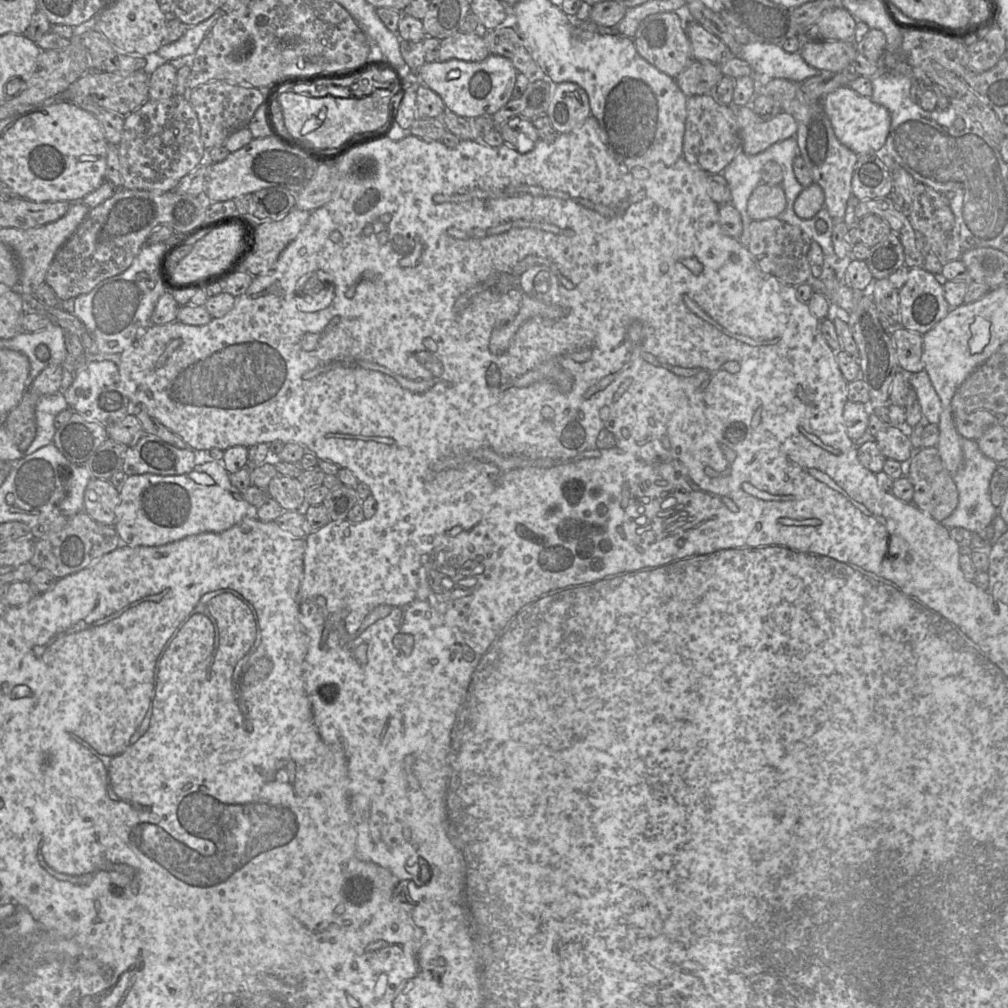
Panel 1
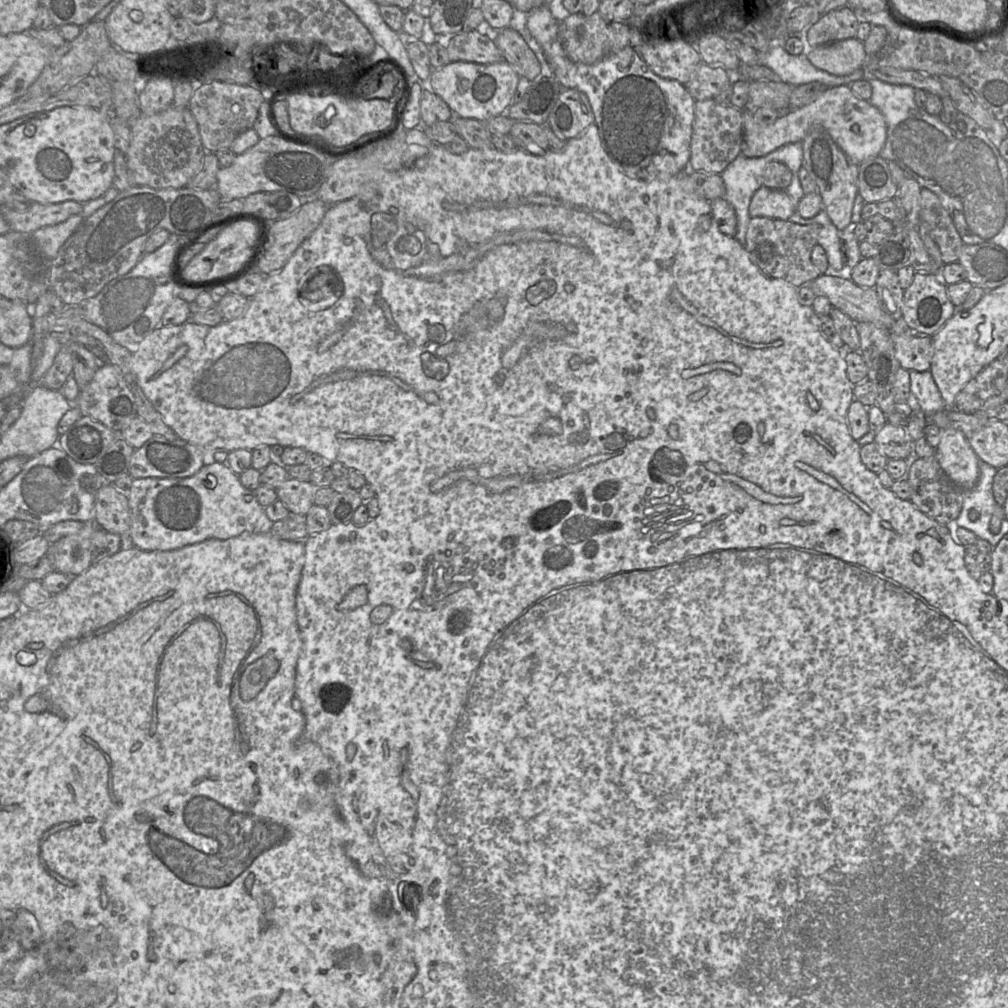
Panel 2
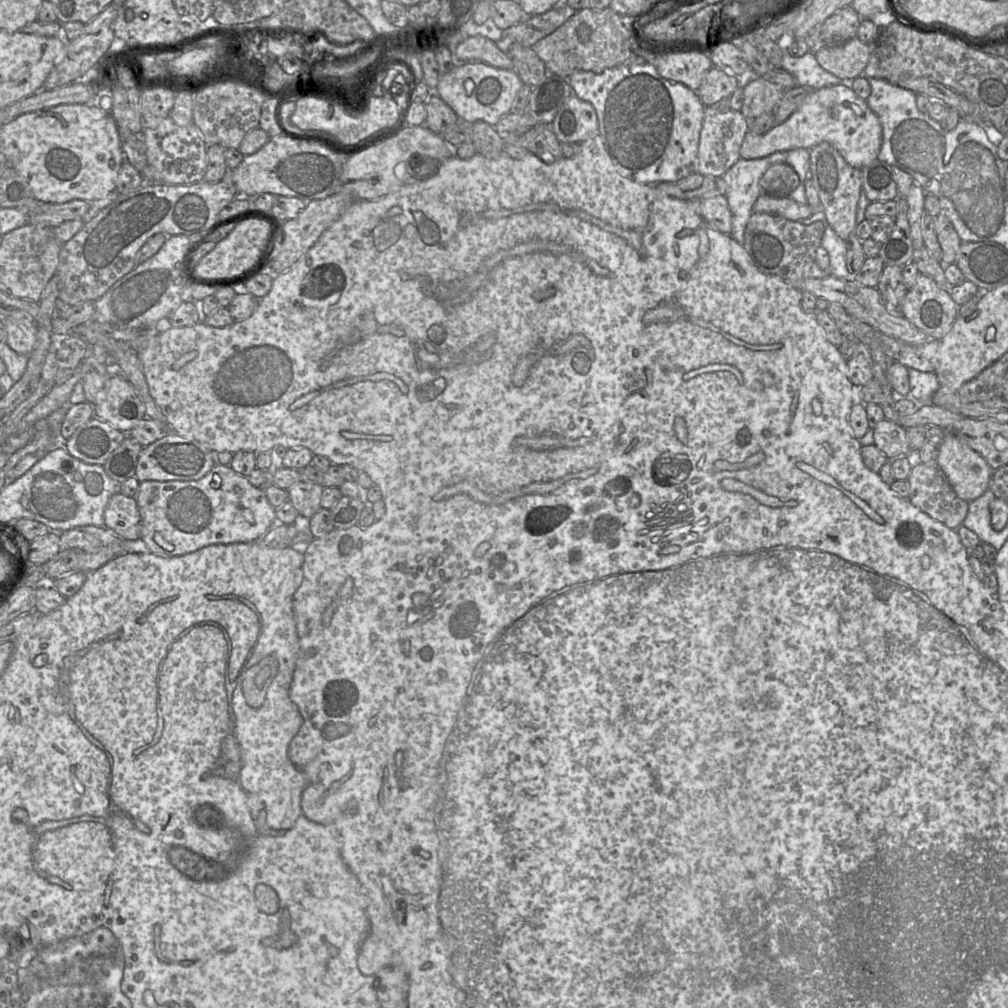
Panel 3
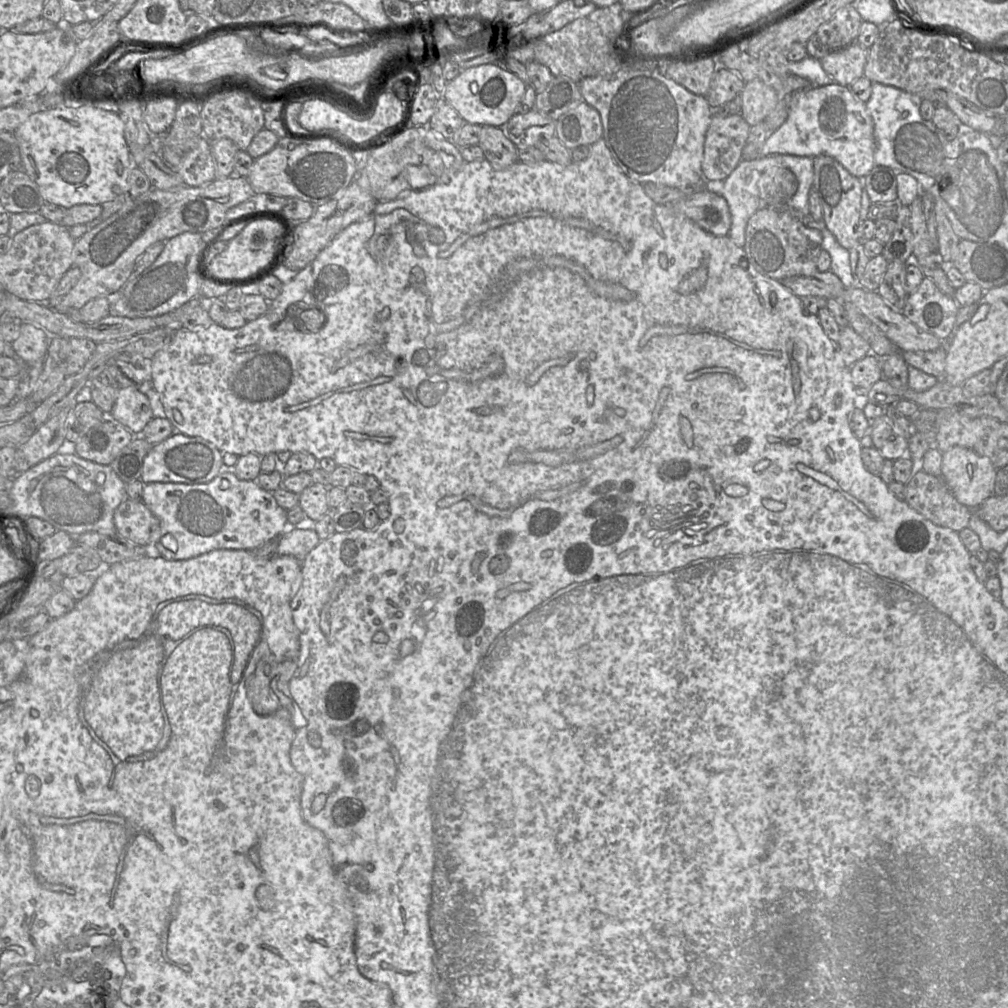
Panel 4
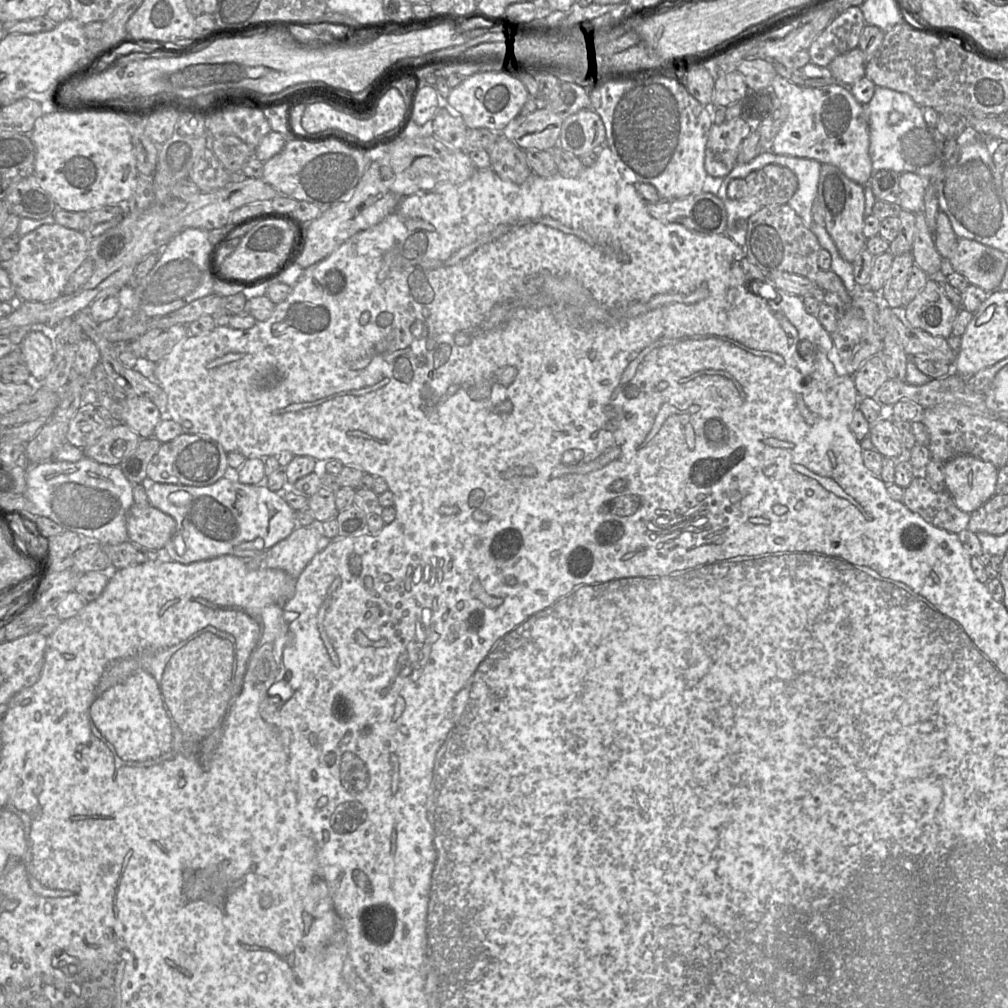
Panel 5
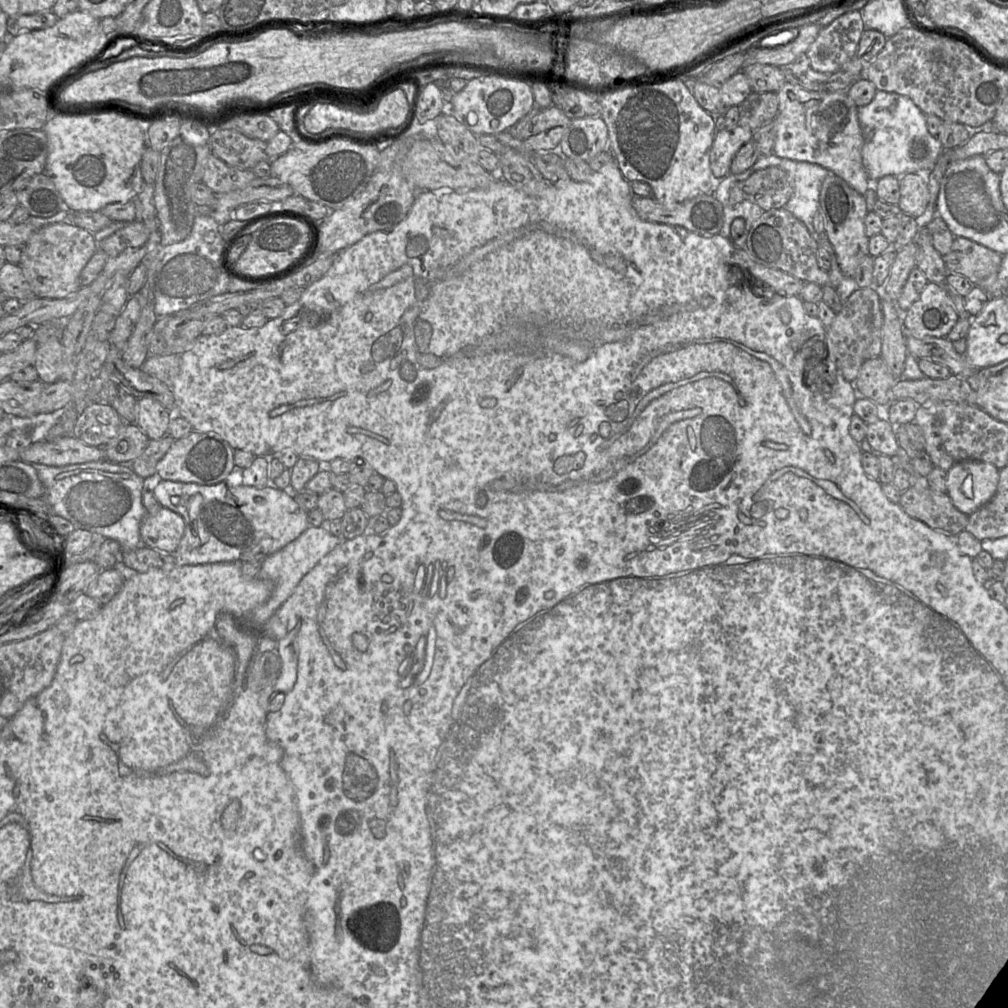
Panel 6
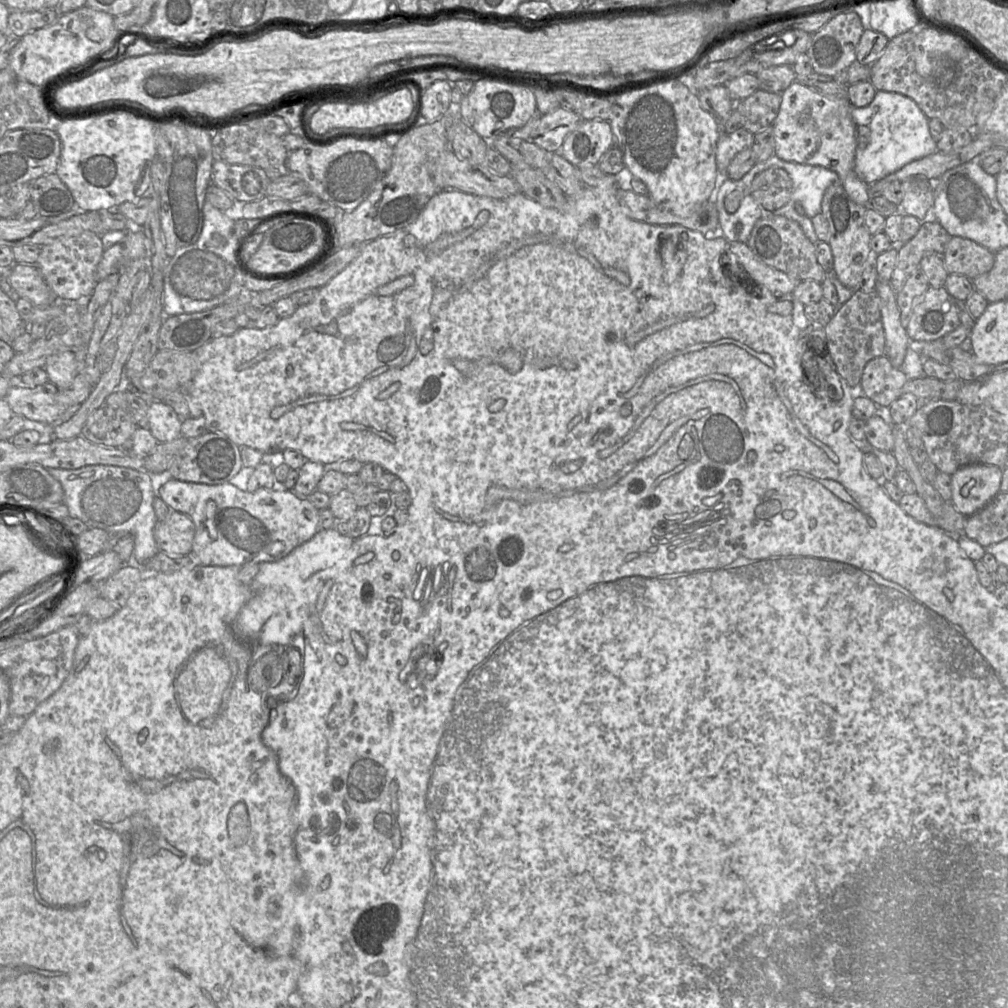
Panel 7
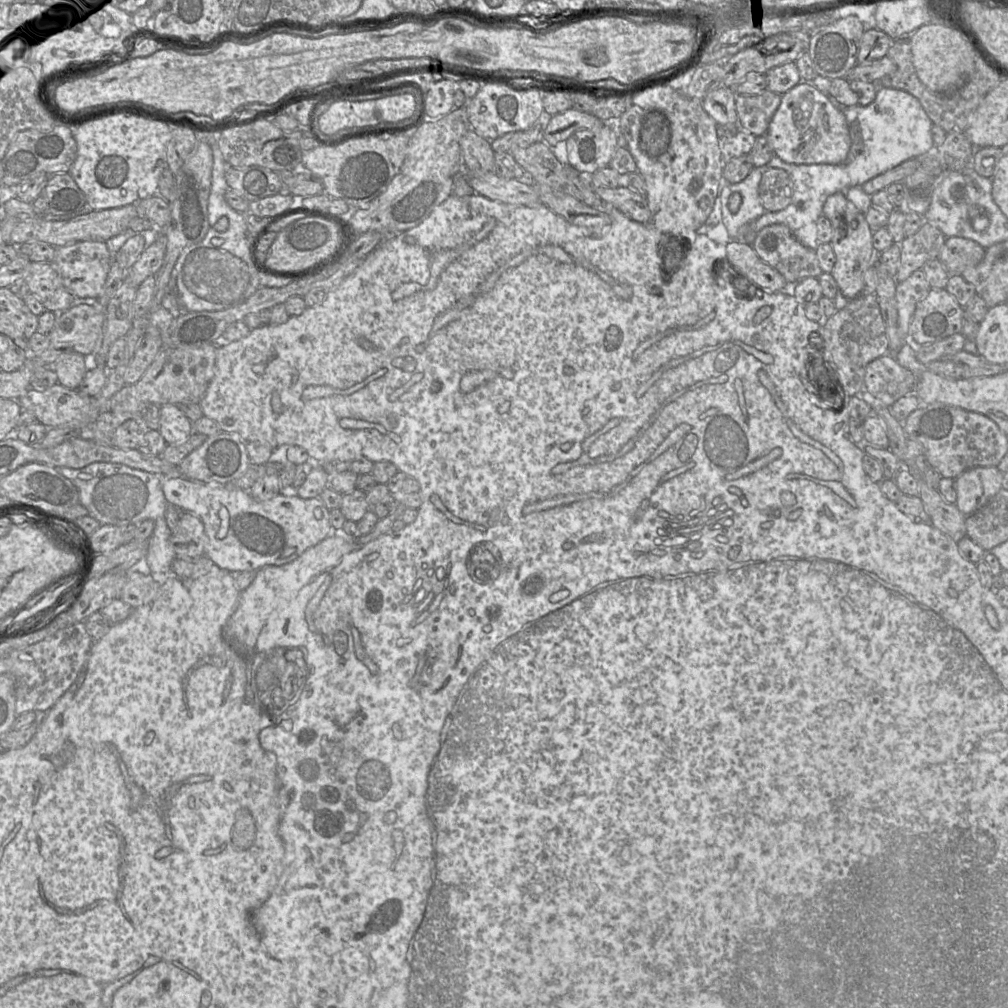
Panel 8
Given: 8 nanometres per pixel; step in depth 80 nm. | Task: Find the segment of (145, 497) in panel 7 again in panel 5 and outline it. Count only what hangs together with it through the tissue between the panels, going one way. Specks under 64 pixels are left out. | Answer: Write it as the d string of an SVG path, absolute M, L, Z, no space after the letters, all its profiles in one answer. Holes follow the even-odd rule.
M84 457L77 462L50 459L27 467L25 497L32 504L31 514L47 517L66 531L75 532L83 539L94 538L100 544L119 544L129 540L126 518L128 511L134 505L133 484L118 466L102 464Z

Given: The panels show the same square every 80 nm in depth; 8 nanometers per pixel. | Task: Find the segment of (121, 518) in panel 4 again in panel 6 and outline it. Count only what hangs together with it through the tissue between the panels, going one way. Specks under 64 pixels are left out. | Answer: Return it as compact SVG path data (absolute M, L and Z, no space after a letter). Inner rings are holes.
M161 507L156 514L146 514L140 526L140 537L146 547L175 552L184 531L183 517L168 508Z

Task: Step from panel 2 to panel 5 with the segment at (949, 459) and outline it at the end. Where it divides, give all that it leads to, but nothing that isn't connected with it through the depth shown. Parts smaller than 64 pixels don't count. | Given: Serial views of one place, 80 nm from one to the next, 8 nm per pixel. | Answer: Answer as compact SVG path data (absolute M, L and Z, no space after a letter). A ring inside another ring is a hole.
M958 455L945 463L945 486L956 506L969 514L993 495L998 469L970 455Z

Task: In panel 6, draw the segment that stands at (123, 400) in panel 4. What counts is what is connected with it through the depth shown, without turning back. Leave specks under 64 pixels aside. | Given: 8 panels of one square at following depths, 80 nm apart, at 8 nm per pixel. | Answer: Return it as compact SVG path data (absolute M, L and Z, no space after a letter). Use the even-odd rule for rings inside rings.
M139 398L136 403L136 425L151 440L168 435L171 412L151 398Z

